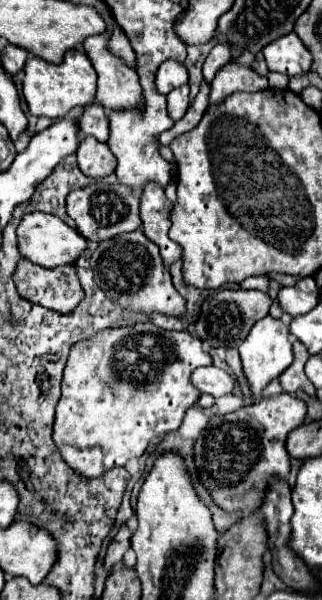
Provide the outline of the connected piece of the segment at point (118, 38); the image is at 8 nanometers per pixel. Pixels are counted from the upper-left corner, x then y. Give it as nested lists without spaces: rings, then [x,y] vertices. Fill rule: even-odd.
[[[114,26],[114,34],[112,34],[112,38],[110,38],[110,46],[112,46],[114,54],[120,56],[130,68],[136,66],[136,54],[134,54],[134,50],[130,48],[128,38],[124,36],[124,32],[122,32],[118,26]]]

